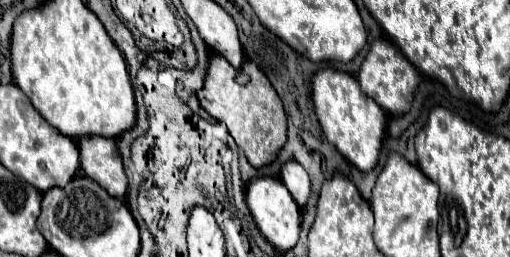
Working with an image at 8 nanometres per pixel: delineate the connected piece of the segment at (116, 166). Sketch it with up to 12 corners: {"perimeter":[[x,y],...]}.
{"perimeter":[[83,136],[85,176],[115,198],[127,194],[117,140]]}

